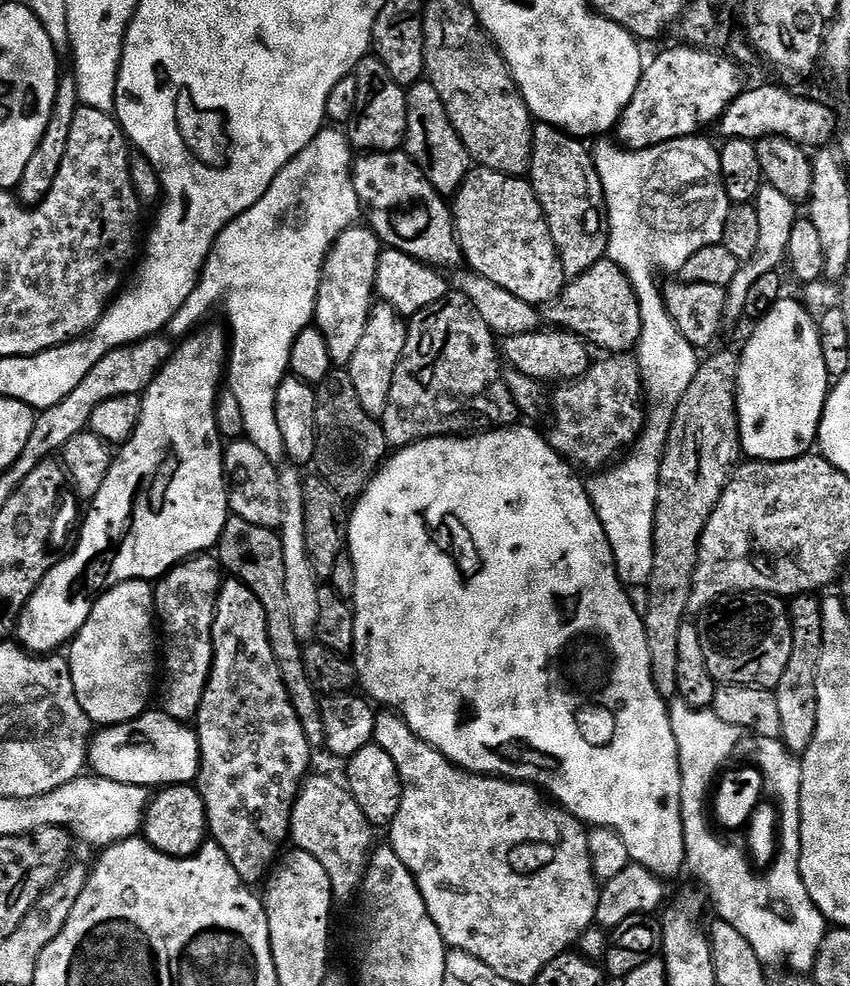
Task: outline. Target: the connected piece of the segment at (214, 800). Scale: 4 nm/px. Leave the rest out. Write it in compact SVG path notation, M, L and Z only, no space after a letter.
M228 578L220 585L220 597L216 599L216 617L212 627L212 673L208 679L208 689L200 703L198 713L198 735L200 737L200 774L198 777L198 791L200 797L204 799L206 814L208 815L208 830L211 839L220 845L222 850L230 858L234 870L244 883L249 886L256 886L256 883L263 881L272 872L278 857L281 855L284 840L289 839L291 830L292 808L296 805L296 799L300 796L300 789L305 780L310 775L308 767L312 764L312 752L314 745L306 738L306 730L302 728L302 722L294 708L294 702L284 685L282 674L278 670L278 662L274 658L274 650L270 646L270 634L268 633L268 622L266 620L266 610L262 602L249 590L242 581L235 578Z

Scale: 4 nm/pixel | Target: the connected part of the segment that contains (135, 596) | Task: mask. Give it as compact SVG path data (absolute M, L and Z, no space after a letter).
M127 580L111 588L109 592L105 592L96 601L96 605L92 607L90 618L82 626L82 630L76 635L76 639L72 641L70 651L72 653L67 653L66 659L72 671L72 677L74 678L76 697L82 706L82 710L87 714L93 725L111 726L113 724L125 724L144 715L150 708L148 699L152 696L152 683L156 680L156 668L158 672L158 613L156 611L156 594L153 585L147 580Z

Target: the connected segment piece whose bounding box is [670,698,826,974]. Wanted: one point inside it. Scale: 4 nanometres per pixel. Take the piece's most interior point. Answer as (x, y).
(728, 774)

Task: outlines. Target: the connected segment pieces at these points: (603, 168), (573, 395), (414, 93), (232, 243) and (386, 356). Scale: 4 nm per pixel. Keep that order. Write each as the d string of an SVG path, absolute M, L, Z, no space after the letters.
M683 136L681 140L671 140L637 152L621 146L612 138L595 141L596 148L594 144L591 149L592 160L596 163L608 207L607 259L625 270L631 269L633 260L640 268L661 268L664 272L676 274L693 254L698 254L698 250L723 241L730 201L724 189L724 179L720 176L720 154L717 145L700 139L704 138Z
M612 354L604 359L608 360L600 360L597 364L595 361L584 376L557 387L560 389L557 390L556 396L554 392L554 403L550 408L552 449L573 465L596 468L592 470L607 469L617 457L627 453L639 440L646 419L646 391L637 357L632 354Z
M431 82L413 84L408 94L408 139L406 151L412 161L424 172L434 190L445 198L455 197L462 182L468 177L474 161L468 155L466 146L450 122L450 114L442 102L442 94L434 90Z
M336 126L321 128L310 146L297 154L274 178L274 182L270 182L266 194L262 194L262 198L258 198L250 210L234 218L224 227L222 234L218 234L195 290L190 298L186 298L178 314L174 314L166 329L169 337L187 337L205 323L203 320L220 303L224 303L224 312L228 315L227 327L230 329L230 361L226 380L242 405L247 439L274 462L283 461L286 456L282 430L278 426L276 399L278 388L290 372L292 347L302 330L310 327L316 319L324 264L336 240L362 216L362 205L352 181L353 163L354 149L349 133Z
M377 303L373 307L372 317L368 319L366 334L362 342L358 342L358 350L354 350L354 358L346 365L346 371L354 382L354 390L358 390L358 398L371 416L383 417L384 411L388 408L390 390L394 386L394 376L406 350L407 337L408 324L405 317L388 304Z

